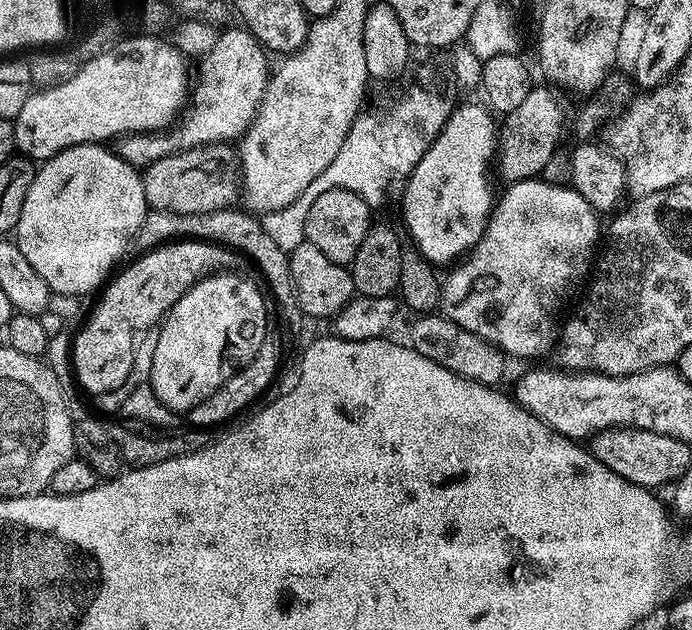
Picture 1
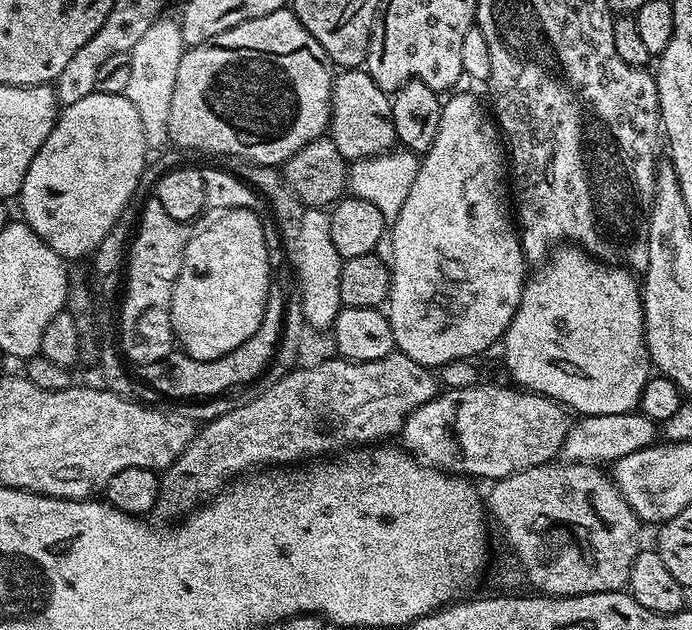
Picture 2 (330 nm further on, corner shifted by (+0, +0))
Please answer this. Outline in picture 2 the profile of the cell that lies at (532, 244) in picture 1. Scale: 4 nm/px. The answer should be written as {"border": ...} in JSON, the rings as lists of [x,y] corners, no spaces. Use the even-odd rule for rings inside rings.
{"border":[[[560,246],[549,255],[548,259],[539,265],[536,273],[529,275],[524,282],[522,298],[518,304],[518,310],[510,322],[510,326],[504,331],[502,347],[504,347],[504,364],[508,372],[517,380],[515,383],[521,389],[538,392],[541,396],[548,396],[558,404],[563,404],[565,409],[583,416],[614,415],[635,412],[639,409],[642,390],[646,386],[649,376],[653,375],[654,365],[652,357],[648,354],[648,343],[644,337],[644,302],[642,288],[637,277],[627,268],[621,268],[615,264],[606,264],[597,260],[595,256],[589,256],[579,246]]]}

